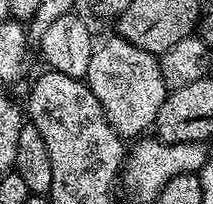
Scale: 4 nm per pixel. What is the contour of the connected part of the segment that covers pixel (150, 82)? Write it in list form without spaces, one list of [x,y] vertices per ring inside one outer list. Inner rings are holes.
[[[112,39],[94,47],[91,66],[87,66],[87,74],[83,79],[91,94],[99,98],[99,106],[103,106],[103,114],[109,125],[122,138],[137,138],[156,125],[159,106],[163,106],[167,95],[161,62],[154,53],[139,50],[139,46],[131,46],[131,42]]]

